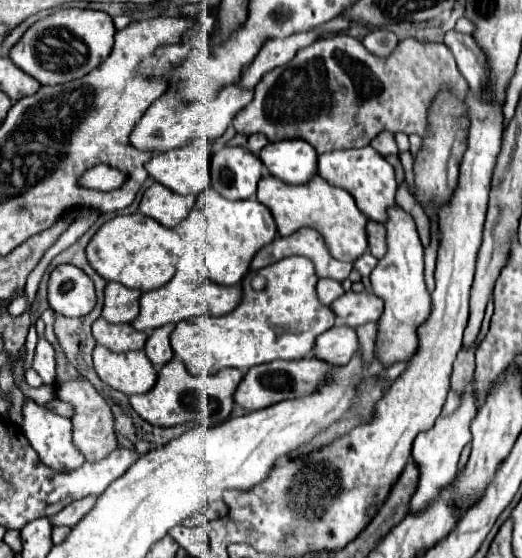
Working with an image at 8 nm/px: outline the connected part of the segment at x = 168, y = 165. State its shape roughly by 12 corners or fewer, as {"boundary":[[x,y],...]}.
{"boundary":[[194,139],[156,155],[144,167],[178,195],[210,187],[212,147]]}

